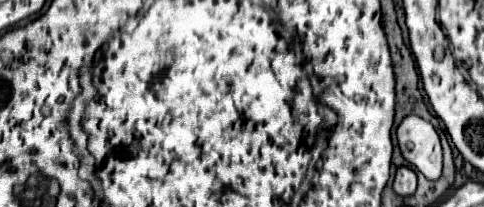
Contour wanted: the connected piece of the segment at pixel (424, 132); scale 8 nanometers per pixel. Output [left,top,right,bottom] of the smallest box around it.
[396,116,442,180]

